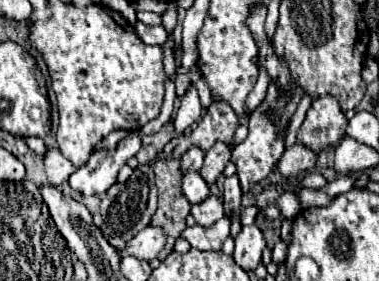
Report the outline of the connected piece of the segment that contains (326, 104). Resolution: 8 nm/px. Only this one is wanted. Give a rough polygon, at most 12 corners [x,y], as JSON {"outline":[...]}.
{"outline":[[333,97],[307,111],[297,141],[323,151],[345,135],[345,115]]}

